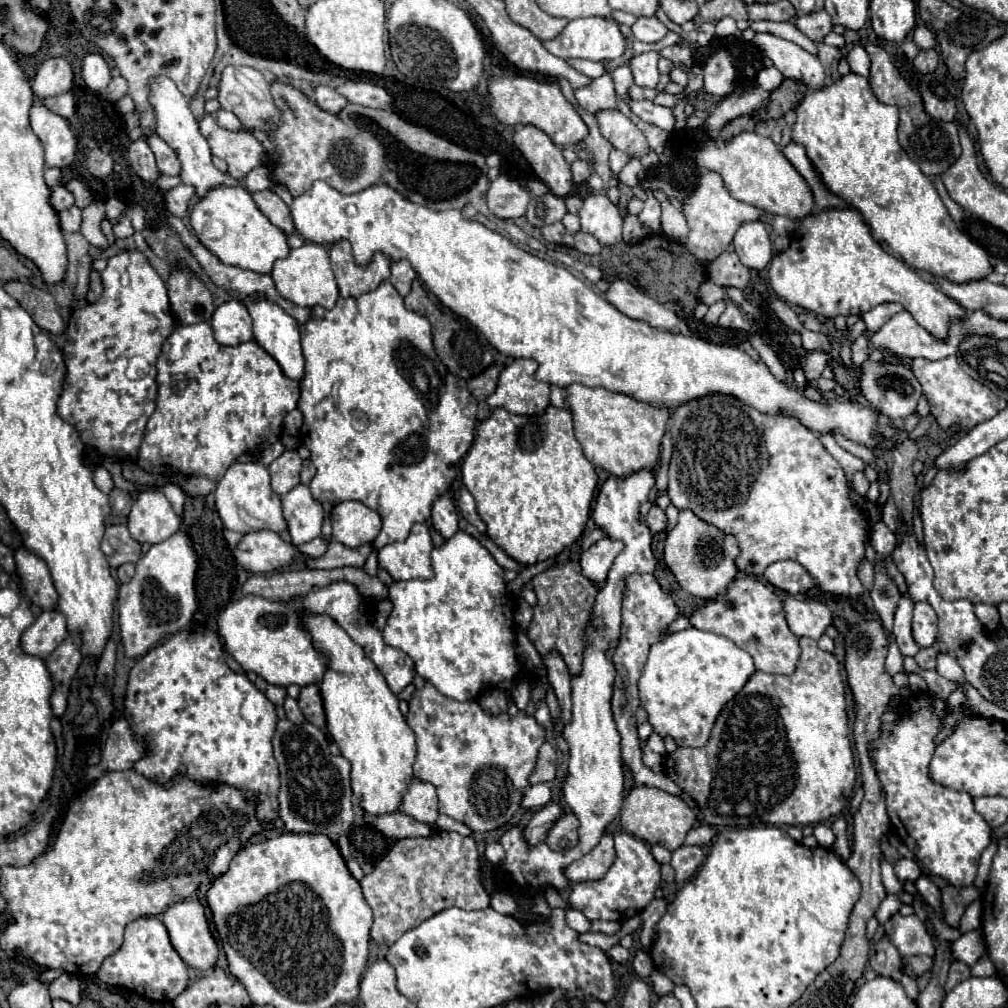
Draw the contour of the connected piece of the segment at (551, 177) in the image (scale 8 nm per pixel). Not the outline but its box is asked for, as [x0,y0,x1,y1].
[513,125,575,197]

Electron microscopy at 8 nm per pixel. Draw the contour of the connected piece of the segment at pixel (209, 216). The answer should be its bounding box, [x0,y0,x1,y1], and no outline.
[191,187,291,275]

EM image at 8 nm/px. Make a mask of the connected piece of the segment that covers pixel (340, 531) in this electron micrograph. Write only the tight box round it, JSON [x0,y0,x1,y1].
[331,501,381,547]

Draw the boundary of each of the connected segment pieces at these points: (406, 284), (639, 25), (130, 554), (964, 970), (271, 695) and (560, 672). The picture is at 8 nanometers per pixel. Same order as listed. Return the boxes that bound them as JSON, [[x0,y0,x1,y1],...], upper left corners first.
[[389,259,415,297],[631,17,667,43],[101,525,141,567],[945,961,971,991],[255,677,287,705],[543,653,571,725]]

